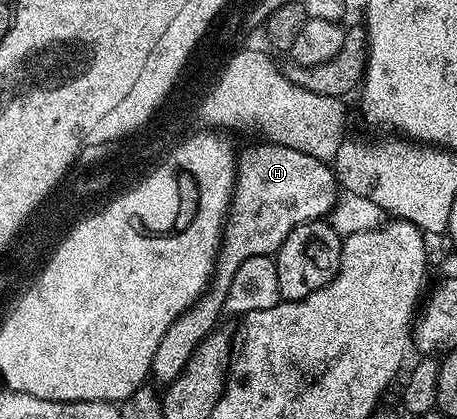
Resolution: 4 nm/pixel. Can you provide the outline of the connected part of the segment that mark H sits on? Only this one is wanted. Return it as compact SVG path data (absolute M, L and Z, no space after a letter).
M260 143L255 148L247 149L242 156L240 153L236 161L237 176L233 179L233 201L229 204L229 215L225 221L217 262L213 266L213 276L205 288L205 293L182 316L175 318L171 326L167 326L167 334L163 334L153 355L151 372L154 377L165 376L166 381L176 378L185 369L193 351L200 346L207 333L218 327L220 320L217 319L225 312L225 299L231 290L231 278L235 278L235 270L239 270L239 266L243 266L247 258L273 256L283 246L283 242L287 242L287 234L291 234L295 226L328 217L330 210L335 206L339 185L336 174L326 161L285 145Z

